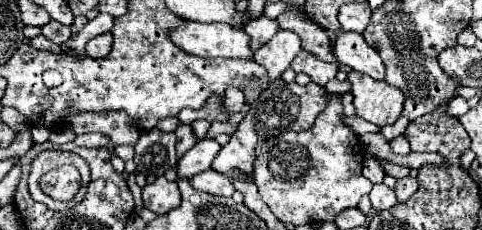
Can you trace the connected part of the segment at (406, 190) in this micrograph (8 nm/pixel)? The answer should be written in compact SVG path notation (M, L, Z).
M413 177L397 179L395 195L397 195L397 201L399 201L399 203L405 203L405 201L415 193L415 191L417 191L417 179L413 179Z

